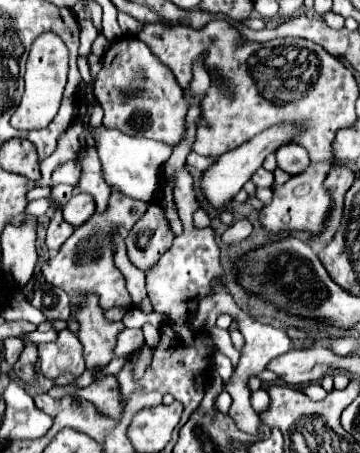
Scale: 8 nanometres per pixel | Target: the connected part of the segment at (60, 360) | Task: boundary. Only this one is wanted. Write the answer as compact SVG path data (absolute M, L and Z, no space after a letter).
M62 329L52 342L38 344L40 355L40 371L48 379L58 379L62 373L82 375L84 373L84 357L82 343L70 329Z

